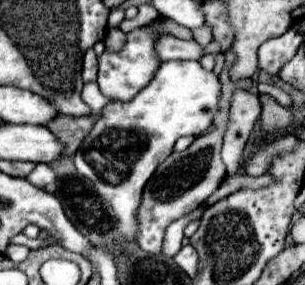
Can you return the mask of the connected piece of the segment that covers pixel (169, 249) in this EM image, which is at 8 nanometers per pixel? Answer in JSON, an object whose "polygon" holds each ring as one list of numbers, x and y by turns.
{"polygon":[[199,207,197,211,191,211,187,215,183,215,181,219,177,219,175,223,169,225,167,229,167,235,165,235,165,249,163,249,163,255,169,255,173,257,179,249,181,249,181,239,183,239,183,229,187,227,189,221,195,221,195,219,201,219,203,213,205,213,207,207]]}

